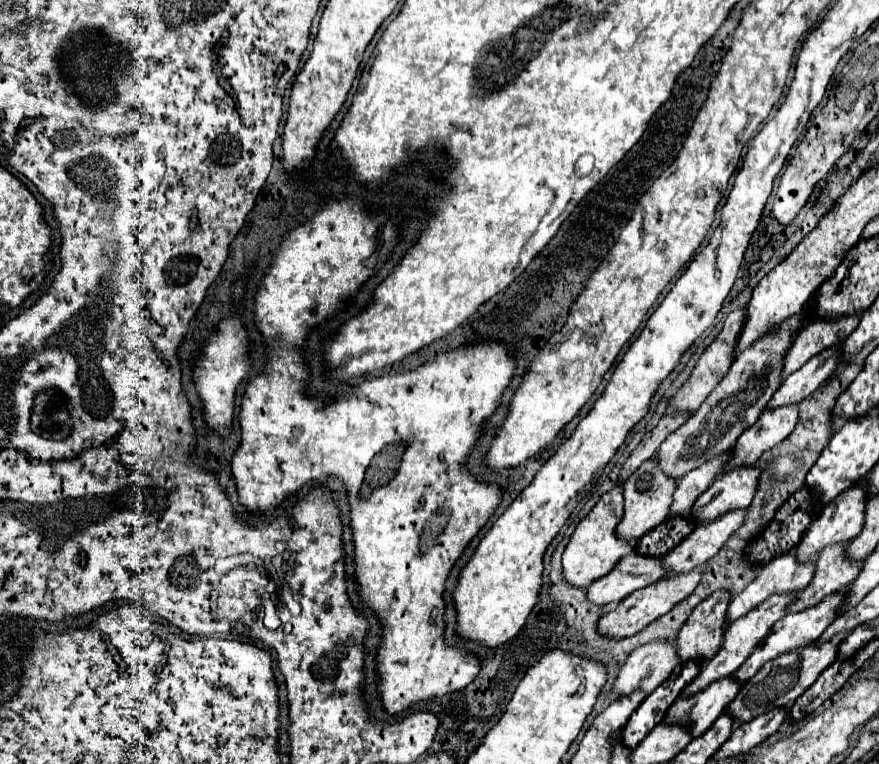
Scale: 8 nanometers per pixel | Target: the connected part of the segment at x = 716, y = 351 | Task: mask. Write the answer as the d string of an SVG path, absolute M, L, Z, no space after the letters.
M746 307L742 309L736 309L732 311L726 321L724 321L724 327L722 331L718 333L718 337L712 341L712 345L702 353L698 365L694 367L692 375L688 377L688 381L678 389L676 397L670 399L668 407L674 411L696 411L700 407L700 403L708 397L708 393L718 385L718 381L722 381L722 377L728 373L732 361L734 361L734 353L736 353L736 345L738 345L738 337L740 337L740 331L742 331L742 321L746 321Z

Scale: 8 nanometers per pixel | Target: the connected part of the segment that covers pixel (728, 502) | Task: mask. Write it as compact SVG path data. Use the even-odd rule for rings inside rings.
M746 465L720 475L694 503L690 511L692 519L696 523L708 523L732 509L748 507L758 491L758 481L760 467L756 465Z

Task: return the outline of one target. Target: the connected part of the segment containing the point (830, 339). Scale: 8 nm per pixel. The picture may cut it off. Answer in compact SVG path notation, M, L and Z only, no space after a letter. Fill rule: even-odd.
M842 317L842 321L814 321L814 325L802 329L786 355L784 375L798 371L810 357L846 339L858 327L858 321L860 317Z

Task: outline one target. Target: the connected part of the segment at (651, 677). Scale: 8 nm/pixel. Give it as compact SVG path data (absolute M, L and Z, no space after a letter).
M652 641L640 645L622 665L614 691L618 697L632 693L634 689L652 693L662 681L666 681L666 677L670 677L676 665L678 657L674 657L674 641Z

